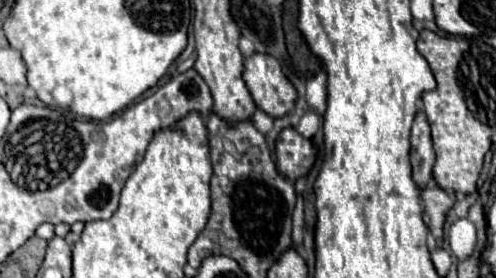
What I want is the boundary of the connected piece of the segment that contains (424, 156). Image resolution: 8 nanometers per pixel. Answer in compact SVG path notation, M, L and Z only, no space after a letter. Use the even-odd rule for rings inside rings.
M423 111L415 115L413 131L411 131L411 167L413 167L413 181L419 189L425 189L427 181L433 177L431 169L435 163L435 153L431 145L429 123Z

